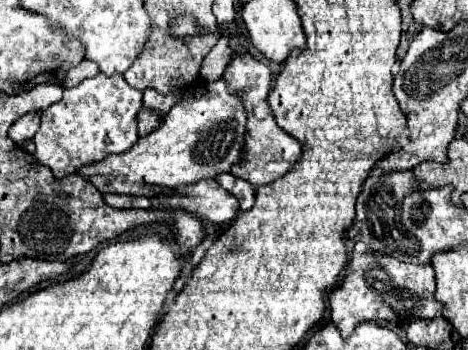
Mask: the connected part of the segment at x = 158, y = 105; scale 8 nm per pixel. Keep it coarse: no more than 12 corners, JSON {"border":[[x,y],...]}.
{"border":[[147,88],[143,106],[159,116],[179,102],[181,90],[161,94]]}

